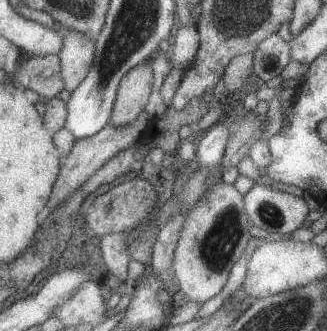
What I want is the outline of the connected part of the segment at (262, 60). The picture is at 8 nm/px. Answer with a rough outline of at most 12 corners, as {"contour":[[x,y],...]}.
{"contour":[[278,32],[254,51],[254,78],[264,84],[280,75],[291,45]]}

